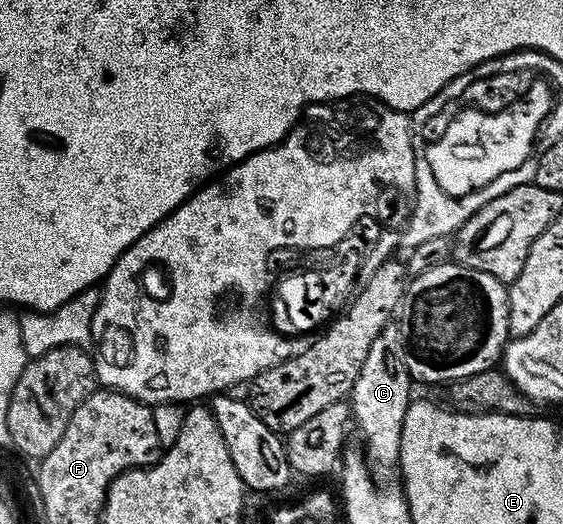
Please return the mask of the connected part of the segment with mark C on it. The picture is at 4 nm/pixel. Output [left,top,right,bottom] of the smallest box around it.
[351,321,415,467]

